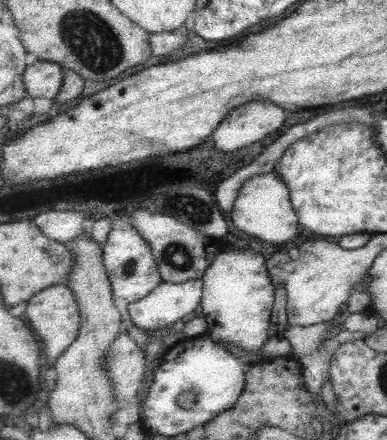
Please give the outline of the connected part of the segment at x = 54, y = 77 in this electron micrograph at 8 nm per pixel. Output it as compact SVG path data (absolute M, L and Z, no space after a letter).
M32 58L24 73L28 97L54 100L64 86L64 69L59 63Z

